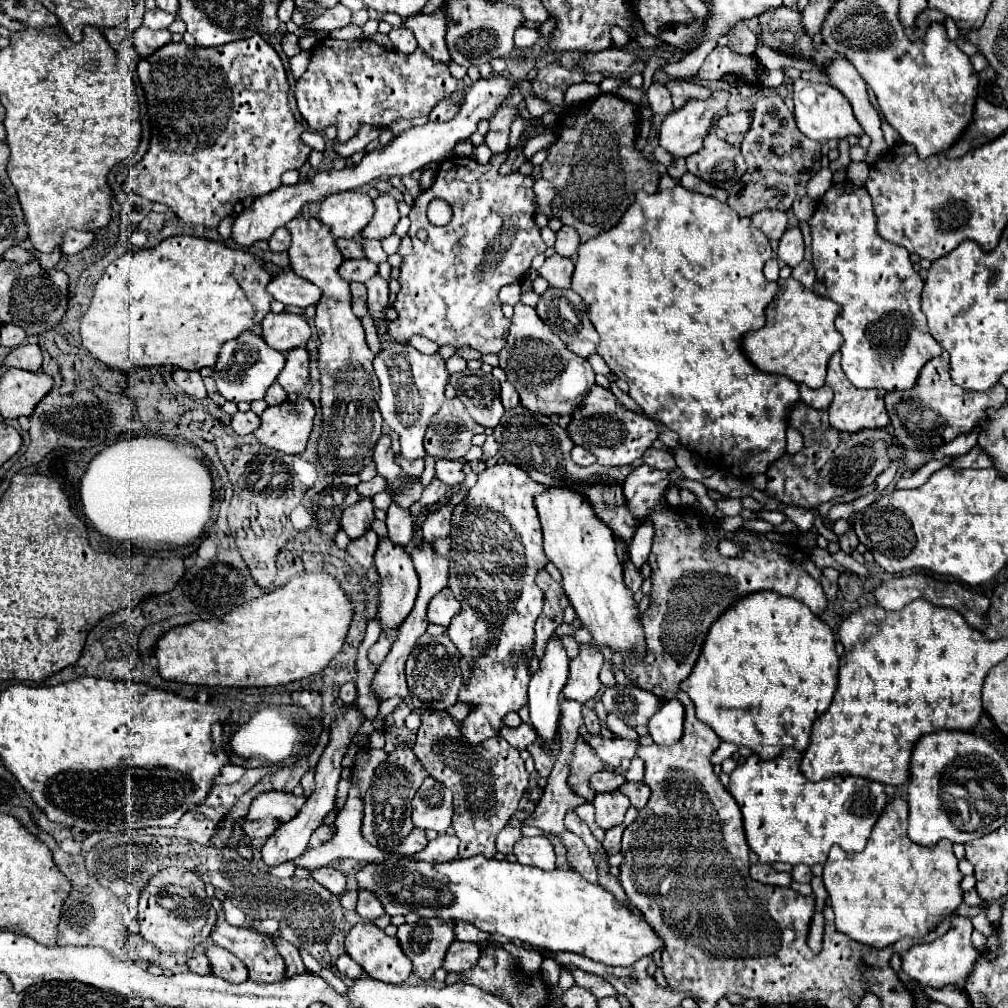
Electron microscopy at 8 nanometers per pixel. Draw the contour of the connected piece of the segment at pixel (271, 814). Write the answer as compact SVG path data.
M265 791L257 795L241 825L243 835L235 849L239 857L245 861L253 861L253 849L249 847L249 843L253 839L267 839L279 825L293 819L303 803L303 797L295 797L293 793L285 791Z

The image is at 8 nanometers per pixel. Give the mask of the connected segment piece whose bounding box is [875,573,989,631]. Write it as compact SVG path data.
M911 573L911 575L903 575L903 577L895 577L889 581L883 581L877 591L875 591L877 603L885 609L903 609L907 603L923 597L927 601L931 601L933 605L943 605L943 607L953 607L955 611L959 611L965 621L983 631L983 627L987 627L987 611L989 611L989 599L985 595L973 593L969 589L965 589L959 581L941 581L941 579L933 579L929 575L923 573Z

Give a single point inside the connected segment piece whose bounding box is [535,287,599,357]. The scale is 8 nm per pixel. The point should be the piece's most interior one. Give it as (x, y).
(561, 309)

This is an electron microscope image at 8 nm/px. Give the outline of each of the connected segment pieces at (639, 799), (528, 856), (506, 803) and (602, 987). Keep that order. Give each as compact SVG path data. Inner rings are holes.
M627 781L619 791L623 795L627 795L631 799L631 805L635 805L637 809L643 809L645 803L649 801L649 795L651 795L651 791L645 783L631 783L631 781Z
M521 837L513 853L521 865L539 867L543 871L555 869L555 851L547 837Z
M441 713L421 715L421 727L417 731L413 751L423 763L425 771L453 791L453 829L461 841L459 857L473 857L479 853L489 859L495 857L497 833L517 811L519 799L523 797L529 783L529 773L525 771L519 751L511 747L503 737L487 739L479 745L469 745L461 739L455 721Z
M567 965L567 971L571 971L571 975L573 975L573 979L575 979L575 985L589 989L597 999L617 995L617 991L613 989L613 985L609 985L609 983L607 983L603 977L599 977L599 975L585 973L585 971L581 971L581 969L573 967L573 965Z

